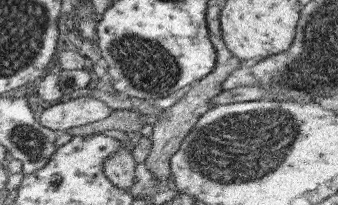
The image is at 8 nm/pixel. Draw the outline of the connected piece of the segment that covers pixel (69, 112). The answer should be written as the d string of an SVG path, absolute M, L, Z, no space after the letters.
M80 97L66 103L56 102L42 110L38 123L60 134L70 127L80 127L80 125L100 121L108 117L111 112L112 110L102 101L92 97Z

